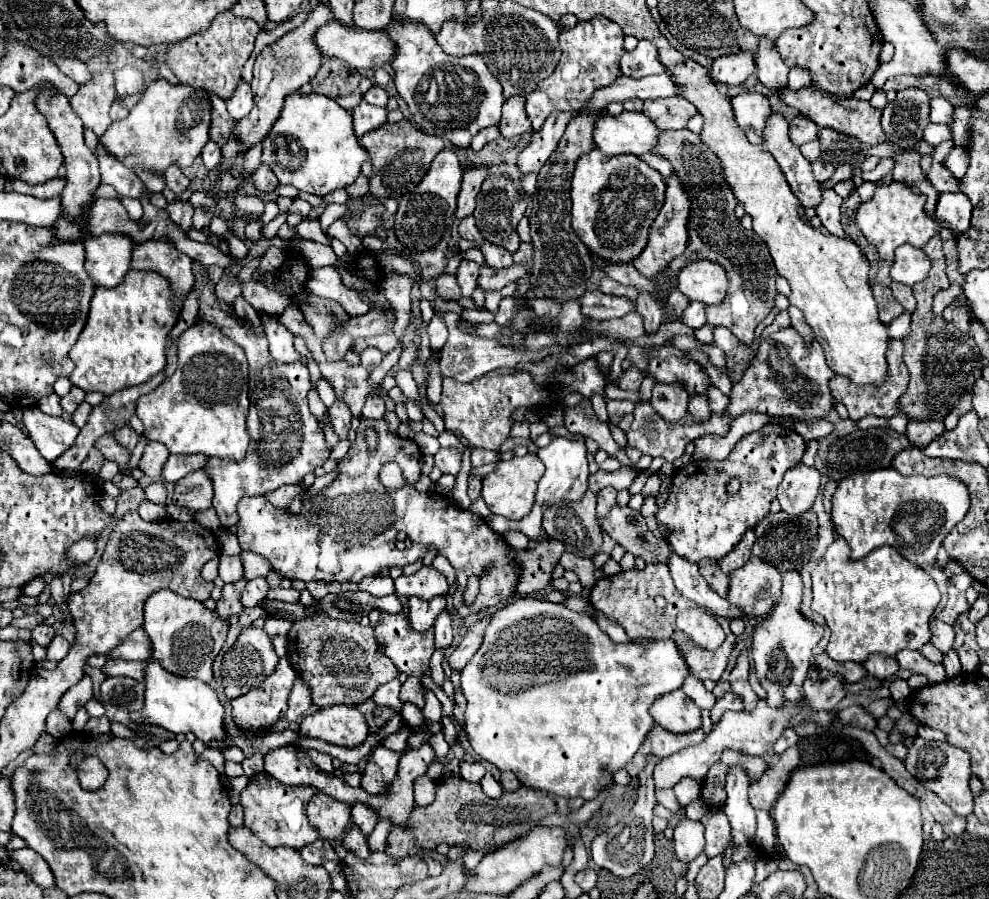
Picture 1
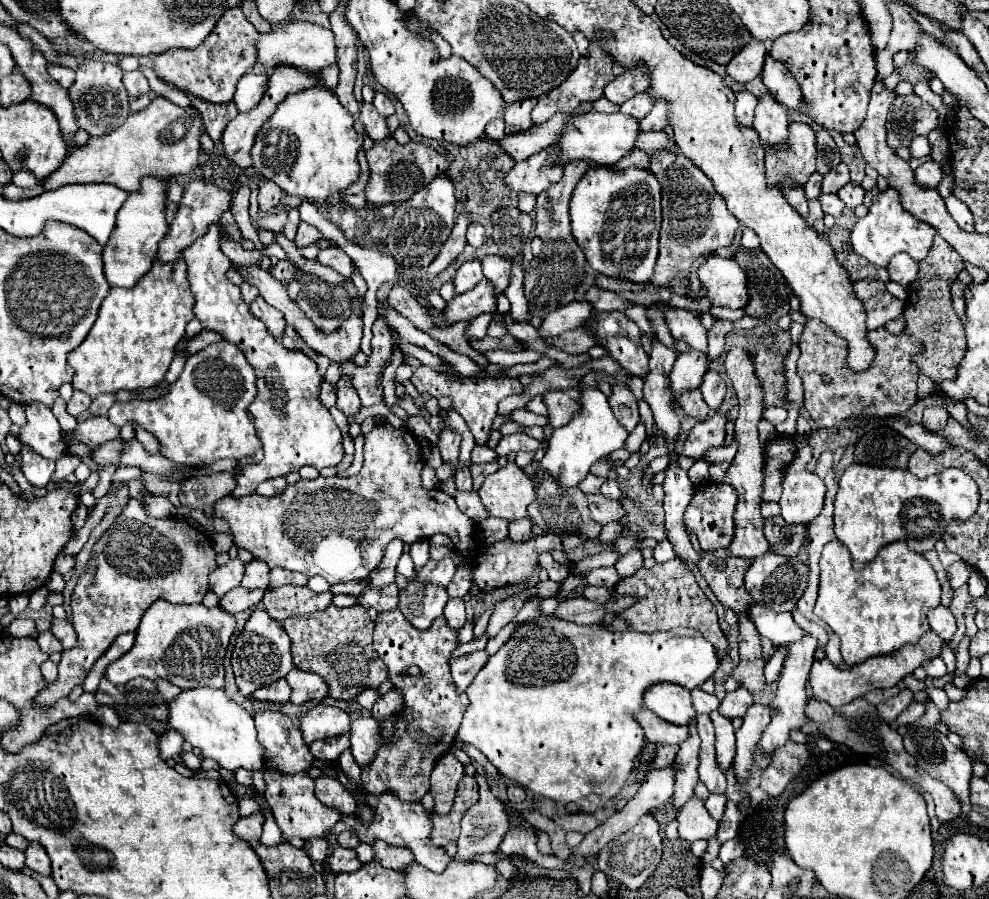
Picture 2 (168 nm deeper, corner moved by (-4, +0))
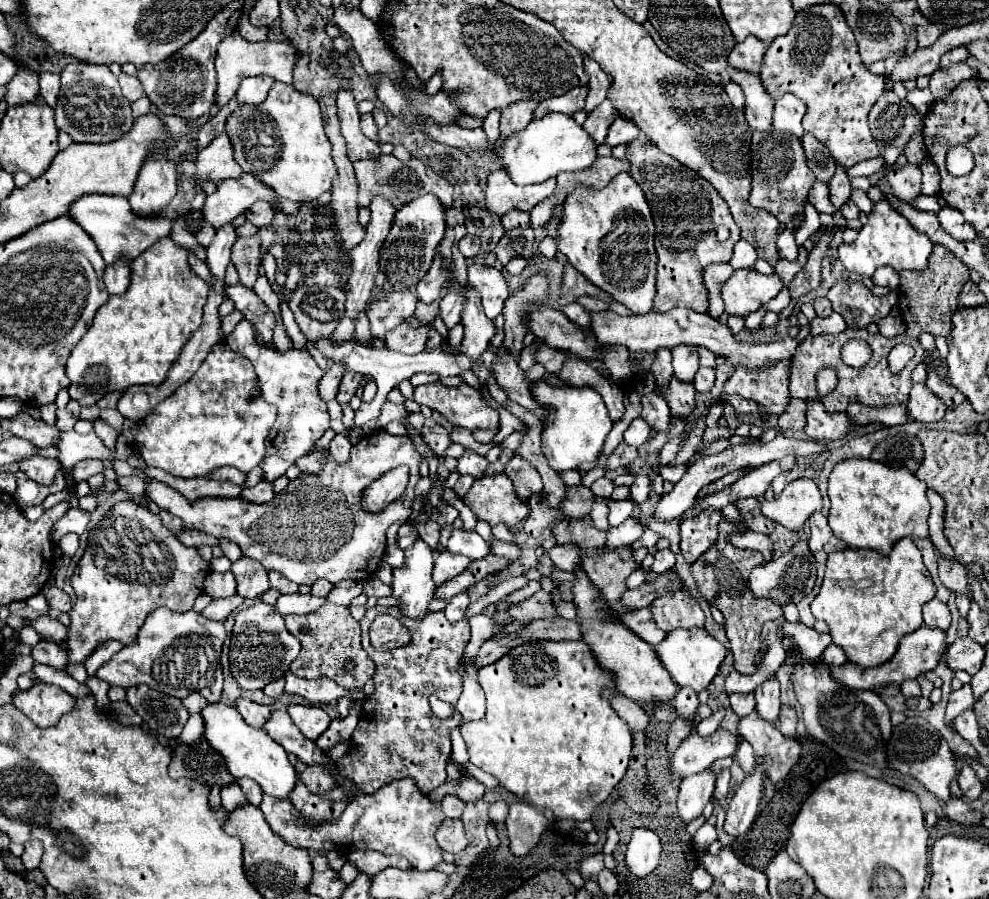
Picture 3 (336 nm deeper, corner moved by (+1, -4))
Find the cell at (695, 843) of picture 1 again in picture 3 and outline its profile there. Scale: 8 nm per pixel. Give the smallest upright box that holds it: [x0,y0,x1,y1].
[678,770,716,824]

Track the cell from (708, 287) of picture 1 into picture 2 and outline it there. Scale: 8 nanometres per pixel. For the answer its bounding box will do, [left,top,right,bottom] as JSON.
[699,256,747,308]

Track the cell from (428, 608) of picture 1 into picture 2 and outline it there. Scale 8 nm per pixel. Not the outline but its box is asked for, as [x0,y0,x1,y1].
[399,576,449,630]

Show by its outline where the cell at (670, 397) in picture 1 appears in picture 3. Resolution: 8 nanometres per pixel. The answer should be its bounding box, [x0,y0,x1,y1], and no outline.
[672,344,698,382]

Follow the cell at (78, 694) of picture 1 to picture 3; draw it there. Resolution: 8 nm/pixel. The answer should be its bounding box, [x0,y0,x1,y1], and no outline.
[96,608,226,702]

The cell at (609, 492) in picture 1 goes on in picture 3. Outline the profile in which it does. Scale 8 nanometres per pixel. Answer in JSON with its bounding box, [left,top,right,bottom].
[590,478,614,498]

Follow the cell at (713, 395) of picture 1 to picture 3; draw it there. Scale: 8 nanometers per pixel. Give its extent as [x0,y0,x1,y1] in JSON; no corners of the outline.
[694,366,714,392]

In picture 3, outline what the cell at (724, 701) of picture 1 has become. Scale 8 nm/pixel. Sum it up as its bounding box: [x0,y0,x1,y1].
[730,694,754,718]

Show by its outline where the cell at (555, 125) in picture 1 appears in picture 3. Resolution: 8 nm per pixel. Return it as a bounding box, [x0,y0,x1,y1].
[486,170,556,216]

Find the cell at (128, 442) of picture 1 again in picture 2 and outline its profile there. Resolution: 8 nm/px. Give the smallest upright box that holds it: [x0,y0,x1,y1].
[91,438,123,466]

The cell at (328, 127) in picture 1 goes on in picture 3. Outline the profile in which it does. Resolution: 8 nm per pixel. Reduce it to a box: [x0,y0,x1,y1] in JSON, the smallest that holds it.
[226,82,338,202]

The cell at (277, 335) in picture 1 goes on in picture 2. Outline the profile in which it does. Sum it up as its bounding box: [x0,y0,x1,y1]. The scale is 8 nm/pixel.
[249,296,285,340]

